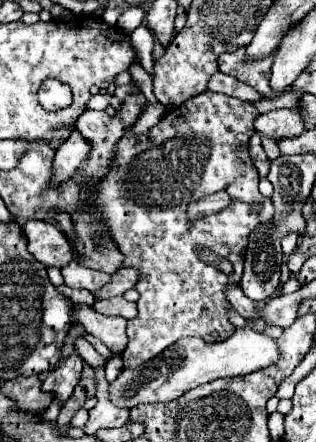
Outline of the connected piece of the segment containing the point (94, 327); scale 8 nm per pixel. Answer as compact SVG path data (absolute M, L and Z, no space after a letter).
M73 305L73 321L81 323L87 333L101 339L111 351L121 353L127 345L125 335L125 319L123 317L107 317L97 313L91 305Z

